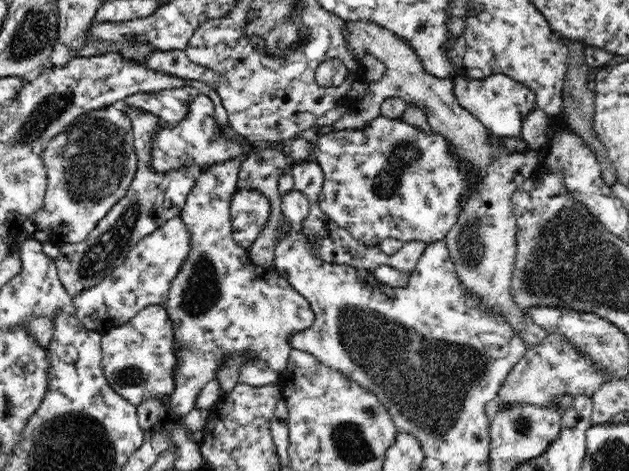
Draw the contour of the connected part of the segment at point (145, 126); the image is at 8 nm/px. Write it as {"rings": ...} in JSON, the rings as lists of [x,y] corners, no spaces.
{"rings":[[[128,108],[127,114],[133,123],[133,140],[137,151],[137,172],[127,194],[96,223],[96,227],[84,241],[59,244],[59,254],[55,261],[58,278],[72,299],[78,292],[94,287],[110,276],[113,269],[124,261],[128,252],[144,239],[144,236],[154,233],[169,219],[179,217],[199,174],[195,167],[180,167],[165,174],[148,170],[152,159],[152,135],[162,121],[152,113],[140,112],[134,108]]]}

